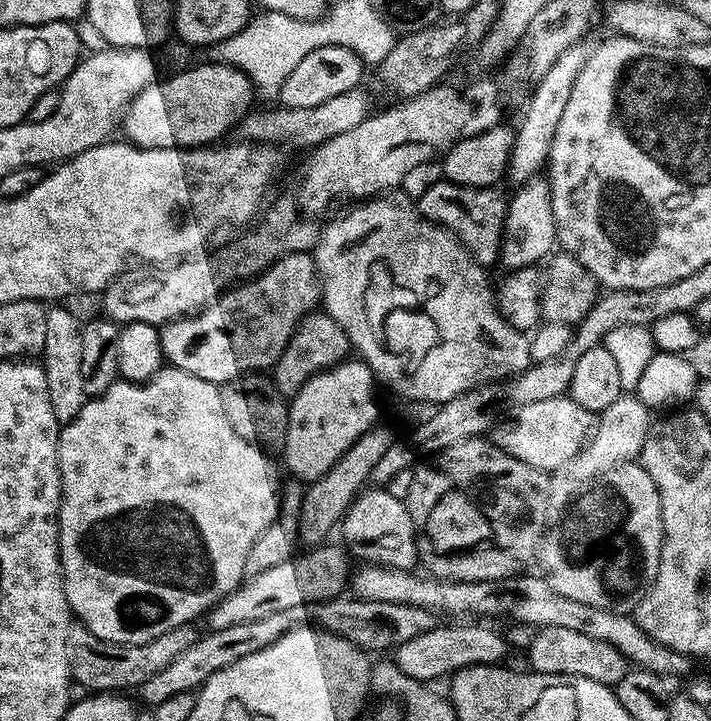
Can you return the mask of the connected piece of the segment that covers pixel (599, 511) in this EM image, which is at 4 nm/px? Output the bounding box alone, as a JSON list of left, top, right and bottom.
[538,462,664,616]

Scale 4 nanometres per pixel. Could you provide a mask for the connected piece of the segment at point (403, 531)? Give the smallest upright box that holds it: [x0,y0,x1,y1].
[342,486,417,570]

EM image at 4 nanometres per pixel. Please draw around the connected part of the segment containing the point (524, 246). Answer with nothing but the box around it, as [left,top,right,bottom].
[499,175,557,271]

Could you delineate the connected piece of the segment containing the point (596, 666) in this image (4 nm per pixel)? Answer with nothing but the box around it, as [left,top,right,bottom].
[526,626,630,686]

